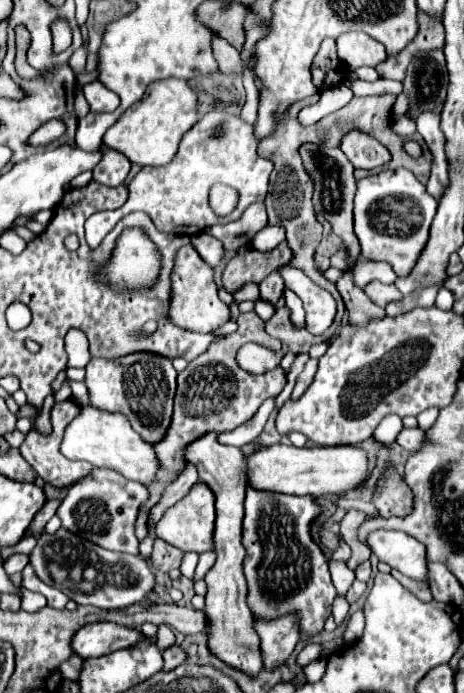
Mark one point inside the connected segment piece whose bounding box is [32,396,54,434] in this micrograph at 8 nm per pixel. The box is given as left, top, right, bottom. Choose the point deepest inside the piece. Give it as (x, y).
(42, 424)

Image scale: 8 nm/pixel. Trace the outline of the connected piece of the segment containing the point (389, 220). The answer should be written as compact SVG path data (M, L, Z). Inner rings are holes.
M386 170L358 180L354 200L354 232L360 240L362 256L368 260L388 262L398 276L408 276L428 242L428 230L436 214L436 206L438 202L426 192L426 186L418 182L410 170Z

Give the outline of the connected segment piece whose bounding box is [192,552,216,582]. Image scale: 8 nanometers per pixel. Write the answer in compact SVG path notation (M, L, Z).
M204 552L204 554L200 554L200 562L198 562L198 568L196 568L196 572L194 572L192 582L202 580L202 578L206 576L206 572L208 572L208 570L214 566L214 560L216 560L214 552Z

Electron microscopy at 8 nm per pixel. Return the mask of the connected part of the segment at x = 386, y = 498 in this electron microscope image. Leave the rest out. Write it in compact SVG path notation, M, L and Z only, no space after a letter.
M388 470L384 478L378 482L378 492L374 494L372 504L380 512L382 518L390 516L408 516L414 508L414 494L404 484L402 476L398 476L394 470Z

